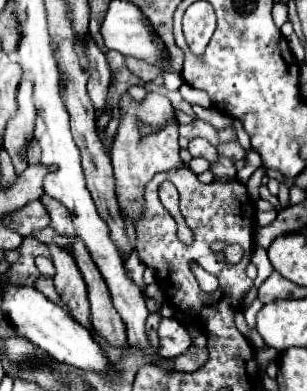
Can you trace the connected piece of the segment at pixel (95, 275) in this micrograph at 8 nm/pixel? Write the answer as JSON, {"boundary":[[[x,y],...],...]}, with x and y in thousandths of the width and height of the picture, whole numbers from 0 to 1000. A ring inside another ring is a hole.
{"boundary":[[[163,578],[143,583],[143,588],[130,588],[130,593],[117,593],[111,609],[130,614],[137,624],[176,624],[176,629],[189,629],[189,634],[202,634],[202,639],[221,639],[221,645],[241,655],[241,670],[254,670],[254,691],[261,691],[261,701],[267,701],[267,711],[274,711],[274,721],[280,721],[280,737],[287,737],[287,767],[293,767],[293,798],[300,798],[300,803],[293,803],[293,818],[300,818],[306,844],[319,849],[319,859],[332,859],[352,880],[365,880],[365,885],[378,885],[378,890],[417,880],[417,870],[410,870],[410,829],[397,824],[391,803],[378,803],[378,793],[371,793],[371,783],[365,783],[365,762],[358,762],[358,752],[352,752],[352,731],[345,731],[345,721],[339,721],[326,691],[319,691],[313,675],[300,670],[287,639],[280,639],[280,629],[274,629],[274,619],[267,619],[261,609],[248,609],[248,604],[241,604],[241,609],[195,604],[195,598],[182,598],[182,588],[169,588]]]}

